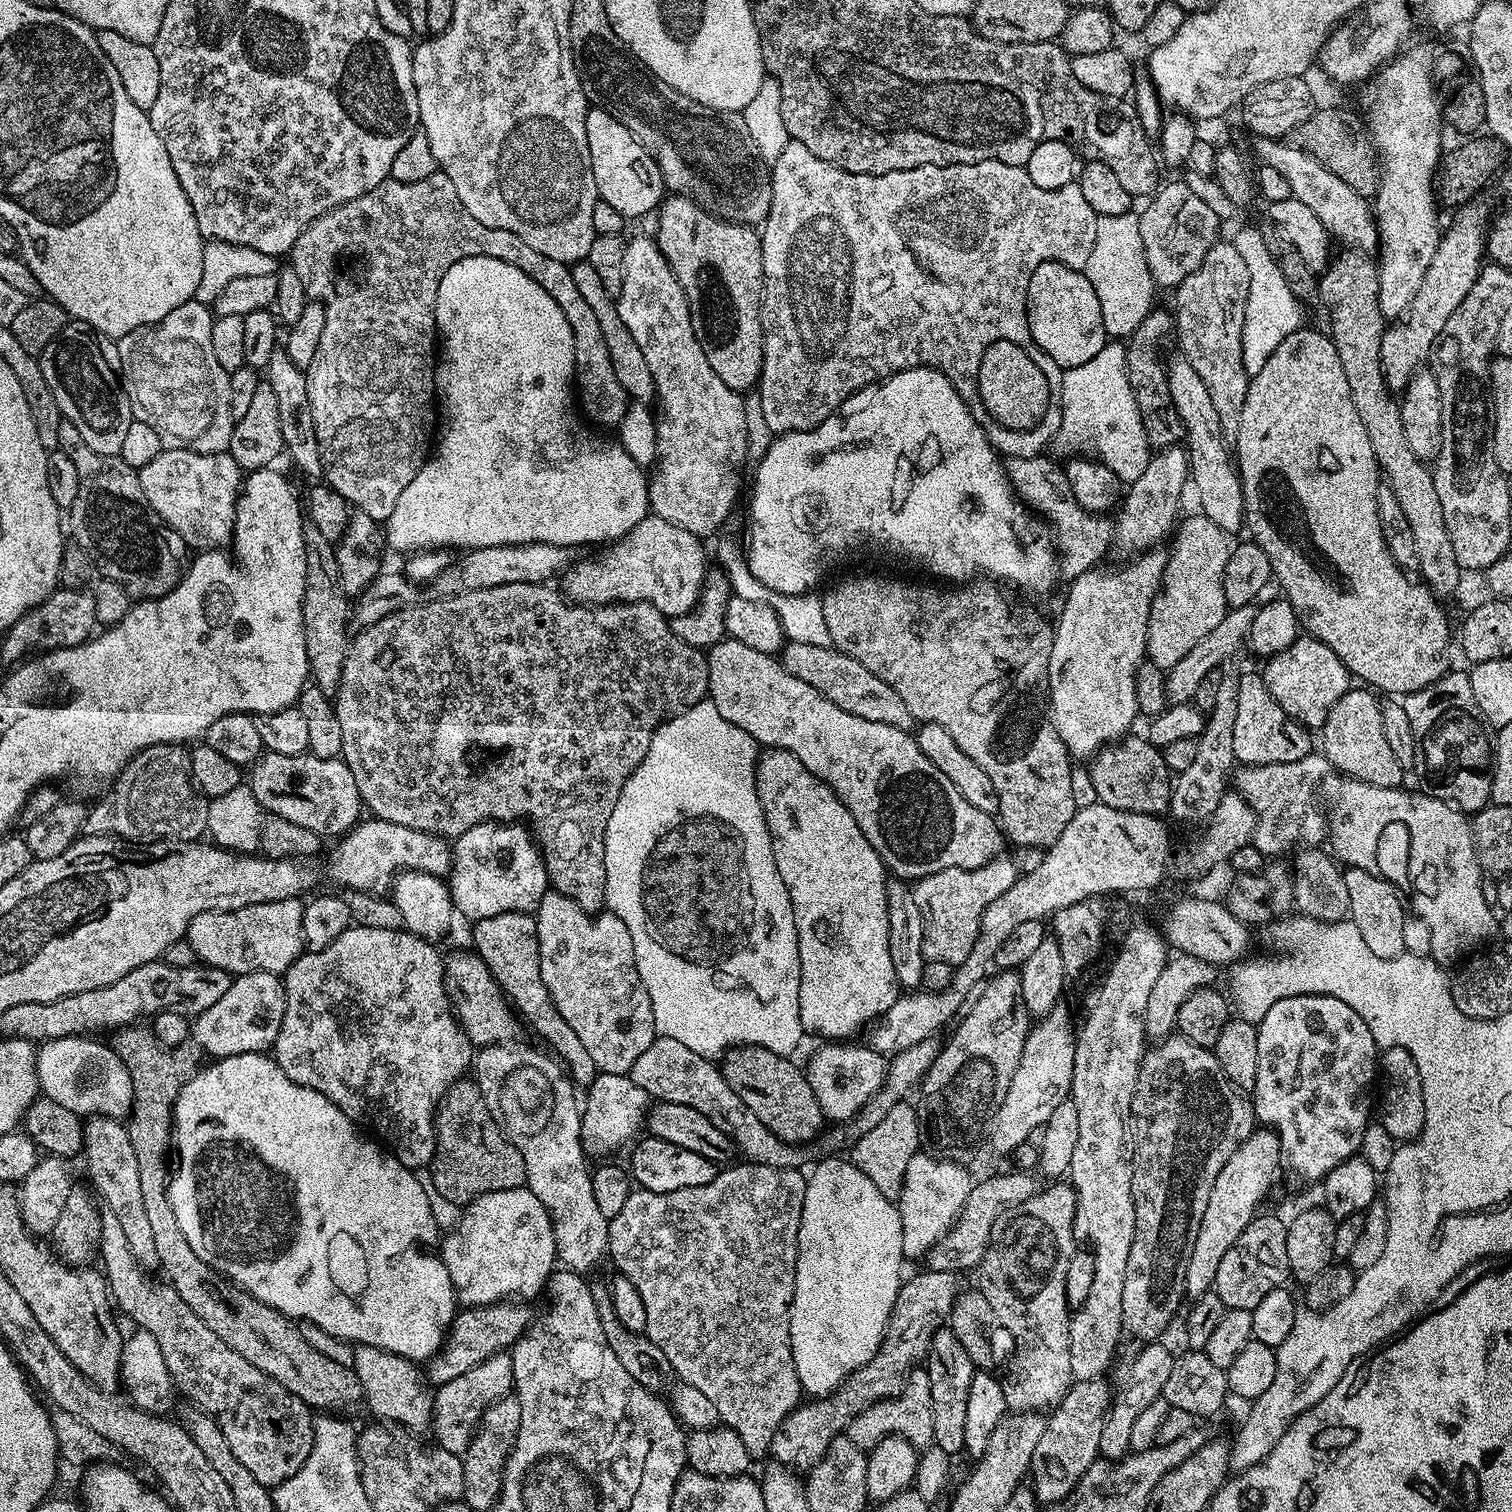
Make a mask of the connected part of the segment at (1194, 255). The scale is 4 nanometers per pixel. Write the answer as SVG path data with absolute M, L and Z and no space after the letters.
M1183 182L1176 184L1165 183L1147 201L1144 212L1139 213L1142 247L1145 251L1146 265L1148 265L1153 282L1156 286L1175 289L1177 284L1184 281L1198 266L1202 266L1202 258L1206 258L1208 251L1218 243L1216 236L1222 228L1222 222L1186 186Z

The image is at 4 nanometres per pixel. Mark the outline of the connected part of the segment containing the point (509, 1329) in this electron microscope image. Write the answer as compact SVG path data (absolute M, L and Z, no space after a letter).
M501 1302L483 1304L477 1308L461 1307L448 1328L443 1348L427 1361L426 1379L429 1385L439 1386L450 1382L450 1378L458 1378L458 1374L474 1370L478 1362L484 1362L494 1354L511 1349L516 1339L528 1329L528 1325L534 1319L533 1313L528 1313L528 1308L524 1304L527 1303Z

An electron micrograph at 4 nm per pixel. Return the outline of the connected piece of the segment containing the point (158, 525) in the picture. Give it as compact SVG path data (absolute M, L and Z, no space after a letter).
M61 419L58 438L59 451L67 452L74 462L74 470L78 470L78 498L74 498L71 508L67 509L66 524L72 527L71 539L80 544L86 554L90 554L95 571L103 579L118 582L118 586L122 586L122 590L126 590L129 598L136 602L153 600L174 590L190 563L190 549L188 543L150 506L142 490L139 471L126 466L119 456L107 456L90 450L90 446L82 442L74 422Z

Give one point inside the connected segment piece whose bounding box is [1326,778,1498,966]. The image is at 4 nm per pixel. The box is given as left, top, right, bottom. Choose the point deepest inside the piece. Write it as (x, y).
(1422, 845)

